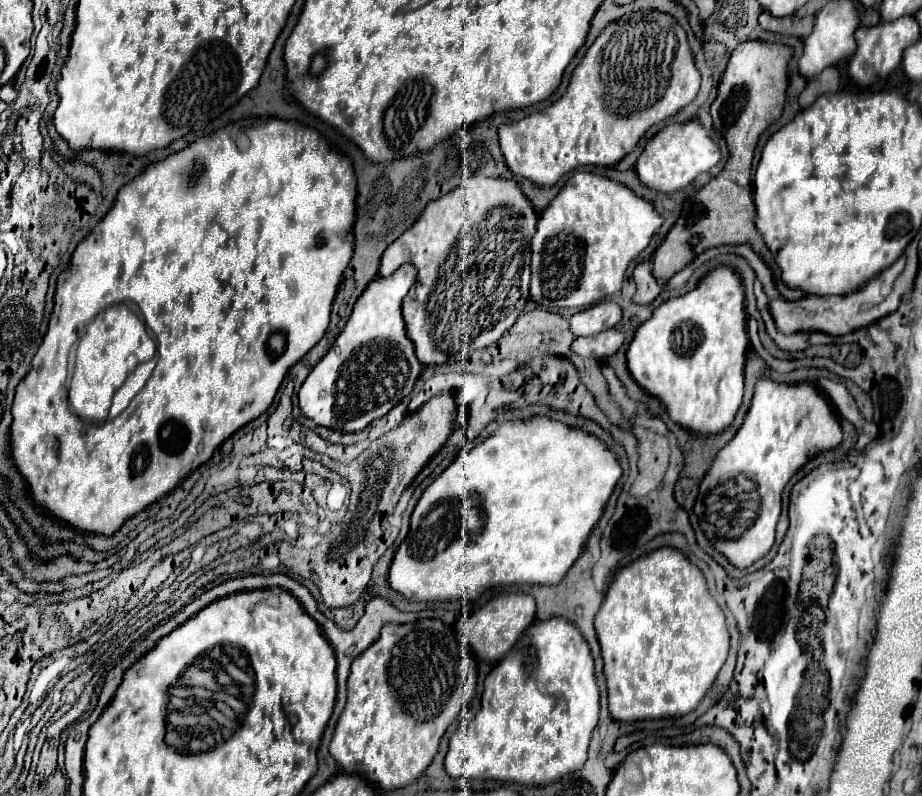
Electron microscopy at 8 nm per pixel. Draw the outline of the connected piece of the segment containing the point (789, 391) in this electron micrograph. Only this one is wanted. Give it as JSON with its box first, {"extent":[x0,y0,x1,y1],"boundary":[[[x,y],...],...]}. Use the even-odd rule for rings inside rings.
{"extent":[695,379,843,569],"boundary":[[[761,379],[755,387],[755,395],[751,401],[751,409],[737,431],[737,435],[717,453],[711,469],[701,481],[699,487],[699,501],[695,503],[695,513],[701,513],[701,523],[705,535],[711,539],[713,547],[721,551],[735,567],[745,569],[753,565],[759,557],[763,557],[773,541],[775,541],[775,525],[779,521],[781,513],[781,493],[789,479],[817,453],[829,451],[839,447],[843,439],[841,425],[837,421],[837,415],[831,409],[831,403],[827,397],[811,383],[775,383],[771,379]],[[741,477],[741,483],[735,483],[735,479]]]}

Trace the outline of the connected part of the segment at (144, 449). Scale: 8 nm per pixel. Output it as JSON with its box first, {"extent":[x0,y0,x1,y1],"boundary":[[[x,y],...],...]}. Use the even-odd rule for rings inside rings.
{"extent":[11,117,357,535],"boundary":[[[245,117],[239,121],[233,121],[221,129],[217,129],[213,135],[201,137],[189,147],[171,153],[167,159],[149,165],[141,175],[137,175],[133,181],[129,181],[117,195],[115,205],[111,211],[95,225],[95,229],[85,237],[85,241],[79,243],[71,257],[71,265],[67,271],[59,275],[57,281],[57,293],[55,293],[55,307],[49,321],[49,329],[45,333],[45,339],[41,347],[37,349],[31,369],[25,375],[25,379],[17,385],[15,401],[13,401],[13,423],[11,423],[11,453],[17,469],[25,477],[33,501],[41,507],[45,507],[51,515],[71,523],[73,527],[87,531],[87,533],[99,533],[99,535],[113,535],[129,517],[135,513],[147,509],[161,497],[165,497],[169,491],[173,491],[189,473],[193,473],[199,465],[207,463],[215,449],[229,439],[237,429],[251,423],[259,415],[263,415],[269,405],[273,403],[273,397],[289,371],[291,365],[295,365],[313,345],[321,341],[325,335],[325,329],[329,325],[331,305],[337,293],[337,287],[341,283],[343,271],[347,269],[351,257],[353,257],[353,221],[355,221],[355,199],[357,199],[357,187],[355,187],[355,173],[349,157],[341,153],[339,149],[331,147],[327,139],[297,121],[285,121],[277,117]],[[133,301],[139,305],[147,327],[157,335],[157,347],[161,347],[159,363],[145,383],[145,387],[133,397],[129,407],[115,417],[113,421],[105,421],[99,425],[81,421],[77,415],[73,415],[71,407],[67,405],[67,353],[71,345],[79,341],[79,335],[85,331],[85,327],[93,321],[93,317],[103,311],[109,305]],[[53,433],[59,435],[59,449],[57,457],[53,457]]]}

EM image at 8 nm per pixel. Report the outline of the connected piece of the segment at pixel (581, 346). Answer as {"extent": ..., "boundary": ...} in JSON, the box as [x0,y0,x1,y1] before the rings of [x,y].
{"extent":[571,329,623,359],"boundary":[[[607,329],[603,333],[591,335],[591,337],[577,337],[571,345],[571,349],[581,357],[593,357],[593,359],[605,359],[617,353],[617,349],[623,345],[623,333],[617,329]]]}

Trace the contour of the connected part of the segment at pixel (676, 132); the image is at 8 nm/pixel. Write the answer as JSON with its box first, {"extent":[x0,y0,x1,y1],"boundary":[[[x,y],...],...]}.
{"extent":[635,119,721,193],"boundary":[[[693,119],[687,123],[671,123],[665,129],[661,129],[651,141],[647,141],[643,153],[635,163],[635,171],[643,185],[655,191],[671,193],[687,187],[697,175],[709,173],[719,161],[721,161],[719,145],[709,137],[707,129]]]}

